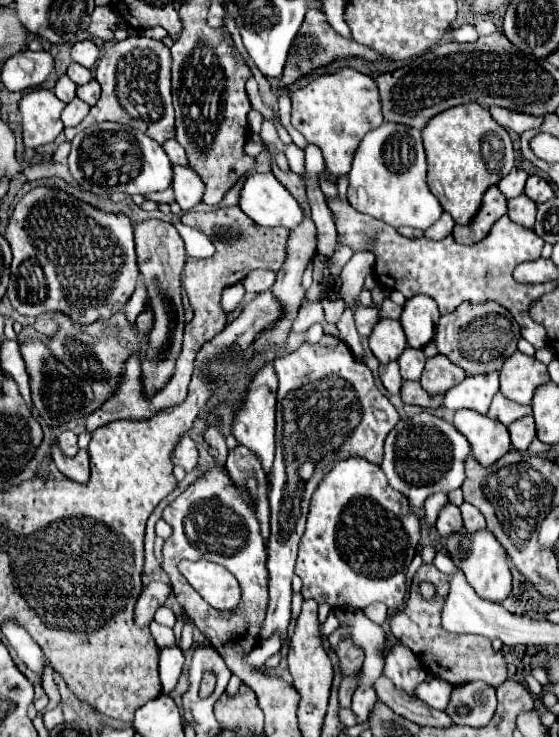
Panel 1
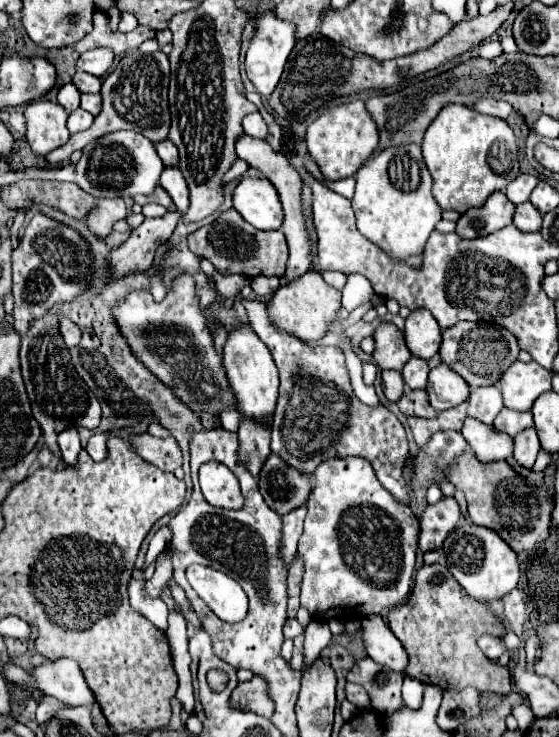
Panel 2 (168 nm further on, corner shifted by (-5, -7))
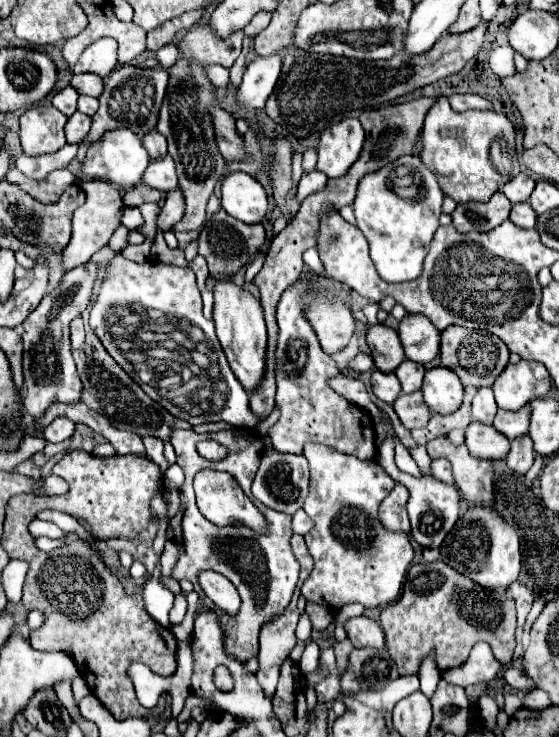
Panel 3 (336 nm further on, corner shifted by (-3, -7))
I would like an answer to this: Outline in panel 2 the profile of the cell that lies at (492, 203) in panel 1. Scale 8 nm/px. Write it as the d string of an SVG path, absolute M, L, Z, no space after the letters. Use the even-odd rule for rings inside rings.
M492 192L482 208L472 208L464 212L456 222L456 232L464 240L474 240L488 236L508 224L512 224L514 204L506 198L504 192Z

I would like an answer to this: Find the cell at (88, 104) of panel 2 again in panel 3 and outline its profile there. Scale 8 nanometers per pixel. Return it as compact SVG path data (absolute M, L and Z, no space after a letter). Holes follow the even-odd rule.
M80 96L80 98L78 98L78 110L80 110L82 114L94 116L96 110L98 110L98 100L92 98L92 96Z

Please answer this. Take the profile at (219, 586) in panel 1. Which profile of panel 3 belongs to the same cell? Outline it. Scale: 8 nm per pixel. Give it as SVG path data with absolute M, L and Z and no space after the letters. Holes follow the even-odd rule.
M202 572L200 574L200 586L208 594L208 598L222 608L228 614L236 614L240 608L240 596L228 578L216 574L216 572Z

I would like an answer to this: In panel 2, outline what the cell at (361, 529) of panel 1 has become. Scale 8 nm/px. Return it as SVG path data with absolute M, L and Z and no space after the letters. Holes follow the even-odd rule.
M338 458L338 460L330 460L322 466L318 466L318 472L314 472L314 488L308 496L308 516L304 522L304 532L300 536L298 542L298 556L302 558L304 564L304 574L302 574L302 594L300 594L300 602L302 606L310 612L310 616L314 620L330 620L330 618L340 618L342 622L354 620L354 618L364 618L366 614L380 614L384 610L390 610L394 606L400 606L406 602L408 594L410 594L410 584L412 584L412 576L414 576L414 566L416 566L416 552L418 552L418 538L420 538L420 524L418 518L414 516L412 508L398 502L374 476L374 470L370 468L368 460L362 458Z

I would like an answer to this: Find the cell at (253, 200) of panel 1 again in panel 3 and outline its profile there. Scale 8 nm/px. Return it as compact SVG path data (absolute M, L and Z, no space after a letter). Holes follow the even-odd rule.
M246 172L226 174L222 180L222 208L248 224L258 224L266 218L268 198L260 182Z

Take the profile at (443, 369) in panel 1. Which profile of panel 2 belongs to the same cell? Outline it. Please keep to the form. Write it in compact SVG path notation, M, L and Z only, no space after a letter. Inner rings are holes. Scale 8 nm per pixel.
M440 364L434 370L430 370L426 390L428 390L428 396L430 396L430 404L438 412L454 408L470 396L470 386L466 384L466 380L462 380L446 364Z

